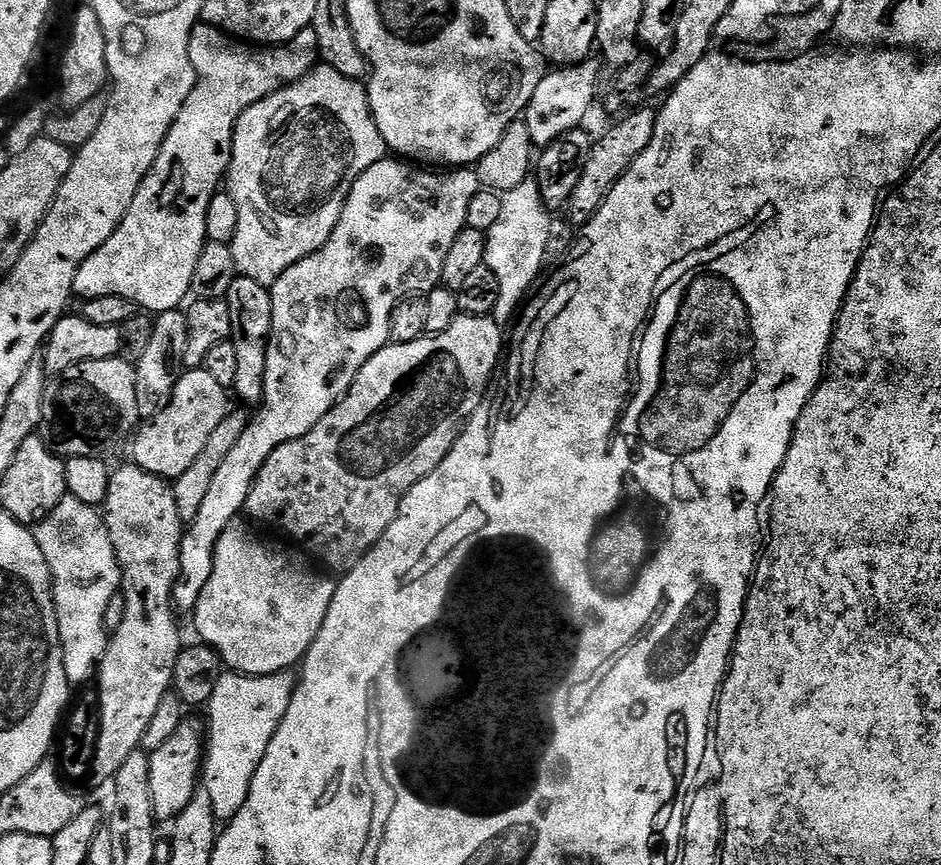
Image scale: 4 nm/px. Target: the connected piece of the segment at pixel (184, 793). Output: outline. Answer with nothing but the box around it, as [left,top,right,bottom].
[150,715,206,821]

